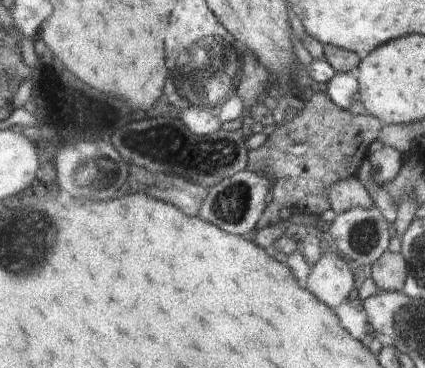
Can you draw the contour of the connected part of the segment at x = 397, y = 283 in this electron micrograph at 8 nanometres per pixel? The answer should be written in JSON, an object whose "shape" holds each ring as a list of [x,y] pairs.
{"shape":[[[387,250],[371,266],[371,277],[382,291],[402,291],[408,267],[401,252]]]}

